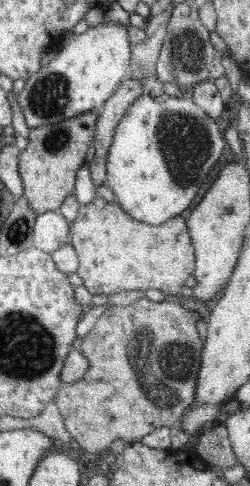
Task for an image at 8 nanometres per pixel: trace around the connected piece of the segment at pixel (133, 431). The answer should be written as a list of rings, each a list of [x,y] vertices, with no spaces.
[[[146,297],[128,306],[114,306],[97,319],[79,347],[89,367],[80,380],[58,389],[54,398],[67,431],[90,456],[108,451],[113,440],[141,441],[155,428],[175,427],[179,422],[183,412],[195,401],[197,370],[202,363],[204,345],[195,324],[190,311],[180,303],[155,303]]]

